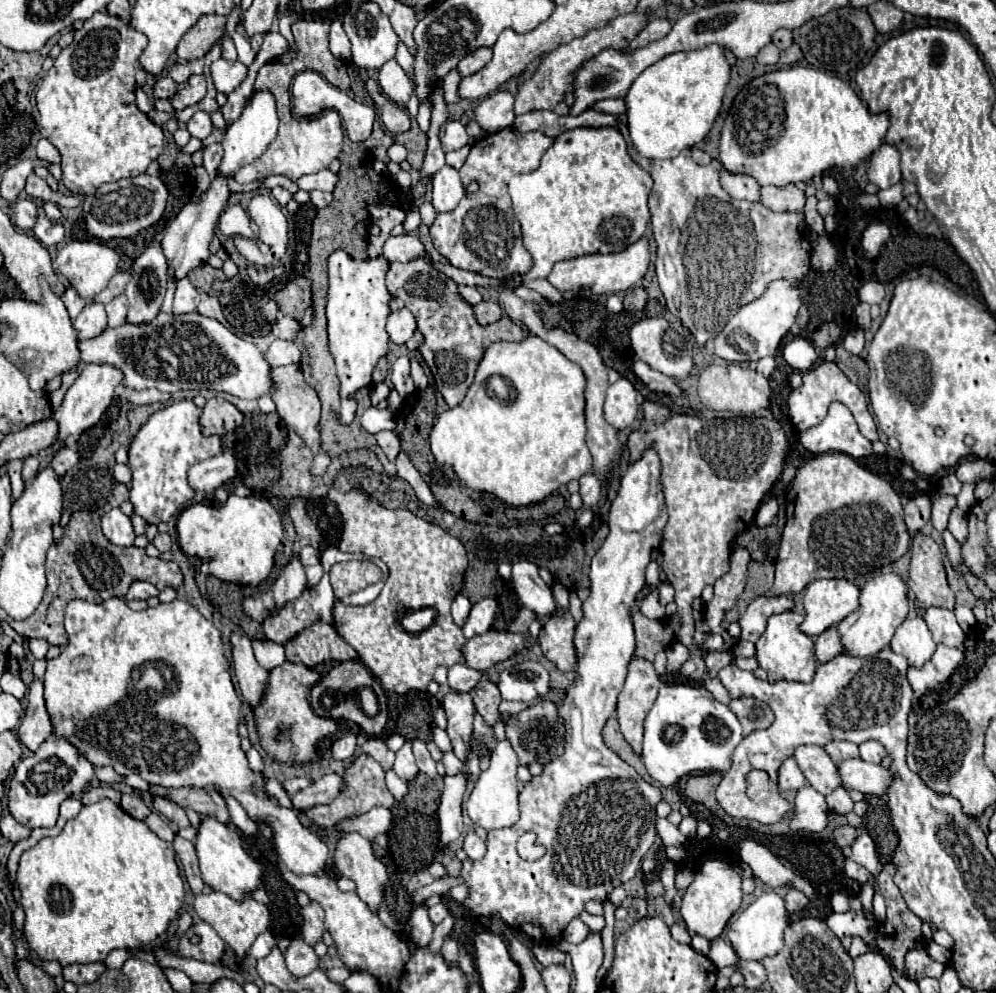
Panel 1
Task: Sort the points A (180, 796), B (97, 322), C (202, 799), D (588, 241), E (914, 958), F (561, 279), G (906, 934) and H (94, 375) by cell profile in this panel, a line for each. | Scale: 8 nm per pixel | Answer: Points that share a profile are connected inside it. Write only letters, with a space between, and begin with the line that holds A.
A C
B
D
E
F
G
H

